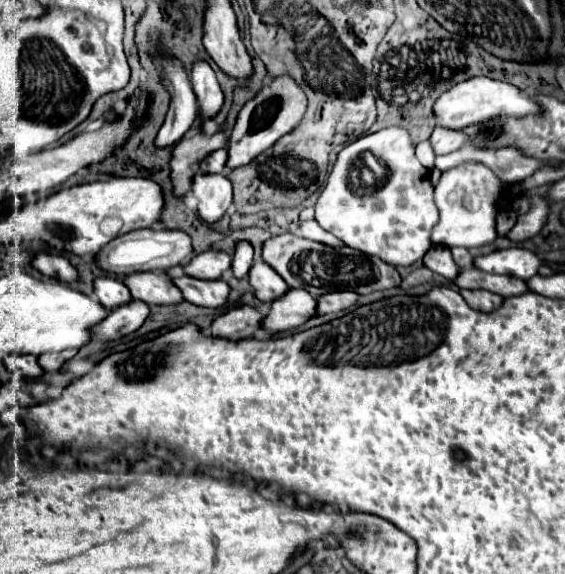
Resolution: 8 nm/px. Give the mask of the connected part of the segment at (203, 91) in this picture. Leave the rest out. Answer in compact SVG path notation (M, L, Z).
M198 60L192 66L190 80L192 80L192 88L194 88L194 94L198 98L198 106L200 106L202 116L214 118L224 102L224 96L222 96L222 90L218 86L214 70L210 68L208 62Z

